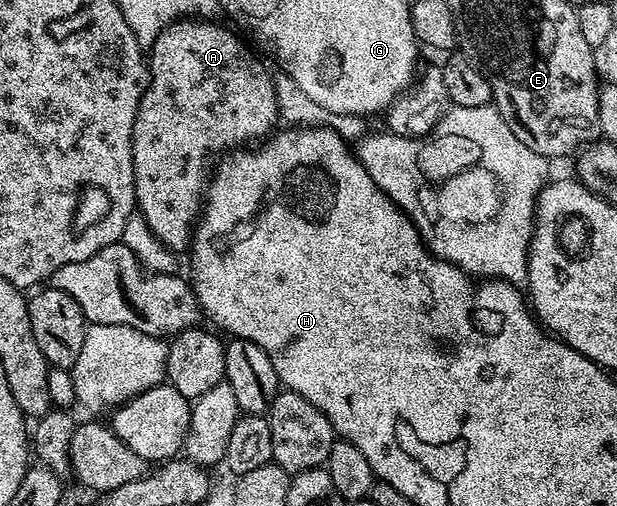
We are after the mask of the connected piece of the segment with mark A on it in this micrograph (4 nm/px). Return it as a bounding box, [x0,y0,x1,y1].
[132,18,279,254]

